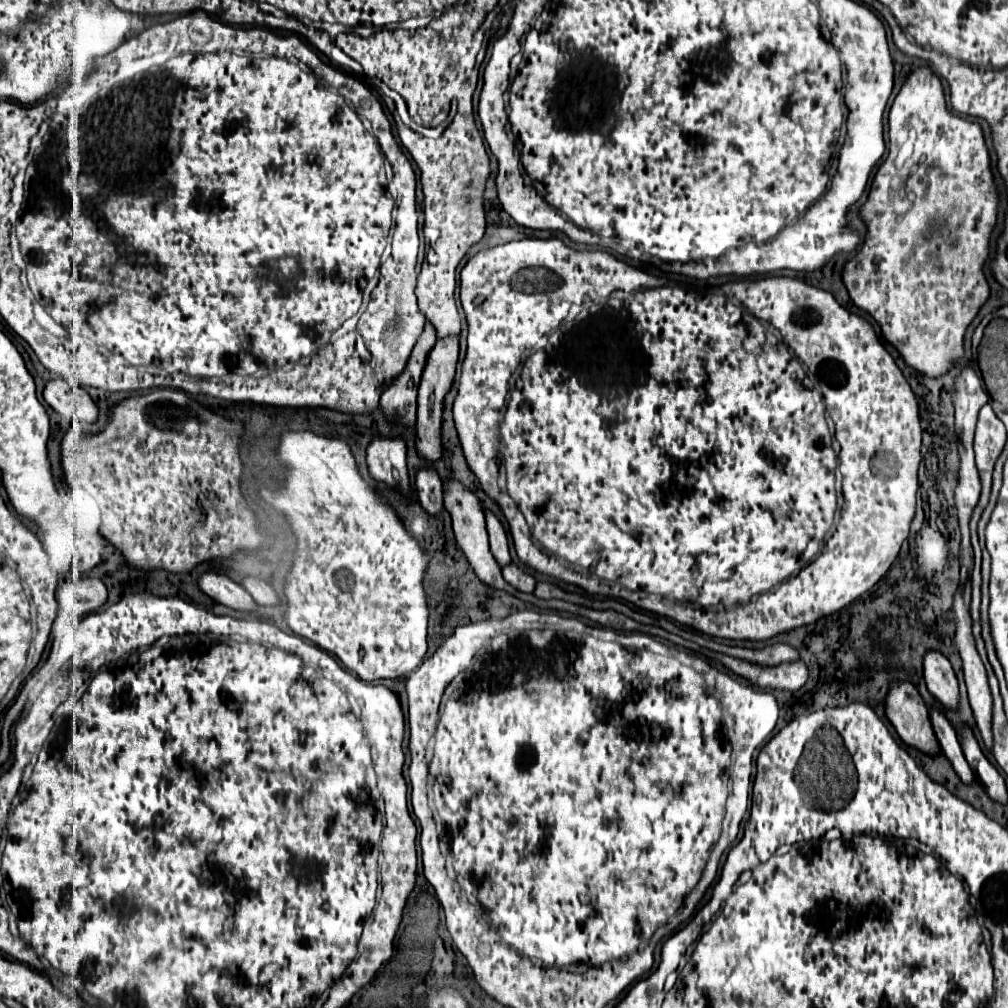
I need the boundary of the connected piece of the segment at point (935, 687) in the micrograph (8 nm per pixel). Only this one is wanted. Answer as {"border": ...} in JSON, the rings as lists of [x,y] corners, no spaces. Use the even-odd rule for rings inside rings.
{"border":[[[928,650],[924,654],[924,678],[930,694],[948,708],[958,704],[958,682],[952,666],[944,654],[938,650]]]}

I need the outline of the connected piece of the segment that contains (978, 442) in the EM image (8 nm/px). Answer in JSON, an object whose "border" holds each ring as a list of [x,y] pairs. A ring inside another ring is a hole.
{"border":[[[990,404],[982,406],[978,424],[976,424],[976,436],[974,436],[976,468],[980,474],[980,482],[982,482],[982,496],[988,496],[988,492],[990,492],[990,484],[992,484],[990,474],[994,470],[996,458],[1000,456],[1004,444],[1006,444],[1004,424],[992,412]]]}

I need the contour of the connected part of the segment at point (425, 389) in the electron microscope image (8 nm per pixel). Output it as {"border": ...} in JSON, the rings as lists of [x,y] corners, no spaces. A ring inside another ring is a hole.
{"border":[[[446,336],[446,338],[436,340],[434,348],[430,350],[430,354],[426,358],[422,380],[420,380],[420,386],[418,386],[418,412],[416,412],[418,440],[416,440],[416,448],[418,448],[418,454],[422,458],[430,460],[430,462],[434,462],[442,456],[442,444],[440,444],[442,400],[452,386],[454,372],[456,372],[456,362],[458,362],[458,336]]]}

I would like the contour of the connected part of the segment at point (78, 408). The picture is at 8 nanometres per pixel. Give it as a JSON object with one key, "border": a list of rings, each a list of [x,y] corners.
{"border":[[[60,378],[46,384],[44,400],[68,422],[78,420],[82,424],[96,424],[98,420],[98,406],[90,400],[88,392],[80,386],[72,388]]]}

